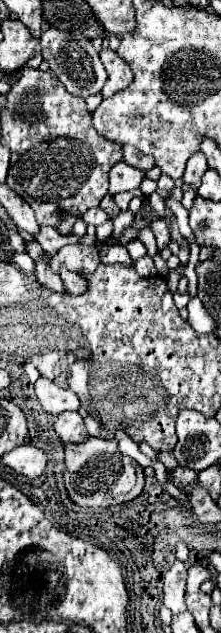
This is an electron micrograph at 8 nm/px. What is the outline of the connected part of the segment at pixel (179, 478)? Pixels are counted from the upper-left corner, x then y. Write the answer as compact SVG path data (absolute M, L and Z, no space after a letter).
M178 467L178 469L174 469L172 479L174 479L174 485L176 485L176 487L182 487L182 485L186 485L186 481L196 481L196 479L198 479L198 473L194 473L192 469L182 469L182 467Z

